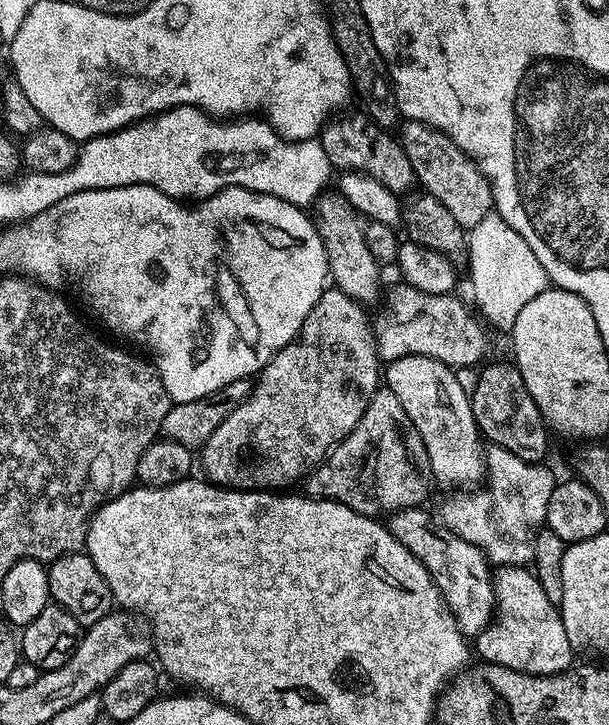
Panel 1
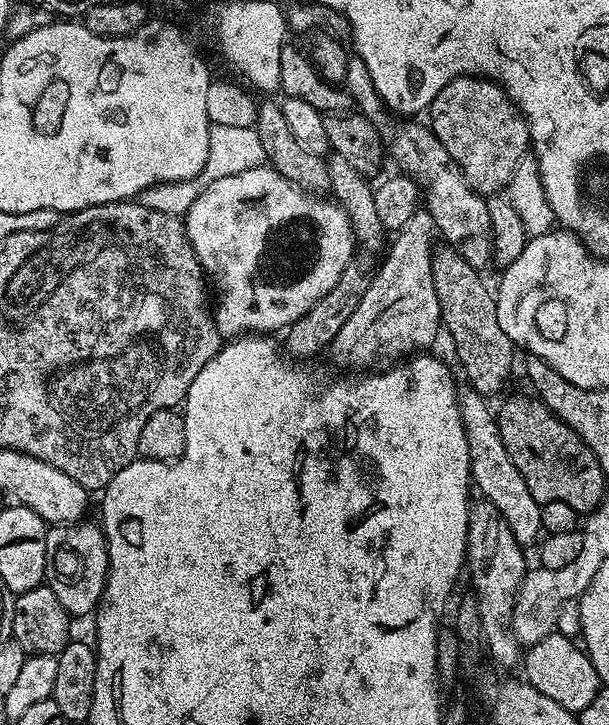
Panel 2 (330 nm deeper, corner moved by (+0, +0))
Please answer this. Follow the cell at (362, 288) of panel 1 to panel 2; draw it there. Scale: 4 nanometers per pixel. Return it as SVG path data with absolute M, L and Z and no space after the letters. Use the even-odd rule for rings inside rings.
M471 390L461 391L460 413L466 430L466 442L470 450L470 462L472 463L471 483L480 487L479 495L489 500L506 518L506 526L510 526L510 534L522 546L535 545L541 539L540 506L530 494L530 486L526 486L526 478L514 466L510 454L506 454L506 446L502 446L502 434L496 425L494 408L491 408L485 397Z

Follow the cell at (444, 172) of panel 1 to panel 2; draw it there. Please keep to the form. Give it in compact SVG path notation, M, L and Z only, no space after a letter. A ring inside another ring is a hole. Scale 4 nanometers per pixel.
M483 76L454 78L433 98L426 116L432 133L446 146L446 154L454 158L472 189L481 194L500 194L507 189L530 141L526 118L499 82Z

